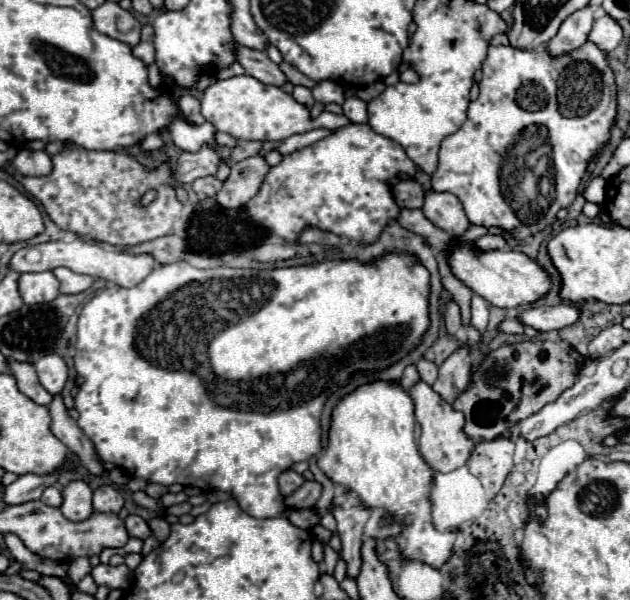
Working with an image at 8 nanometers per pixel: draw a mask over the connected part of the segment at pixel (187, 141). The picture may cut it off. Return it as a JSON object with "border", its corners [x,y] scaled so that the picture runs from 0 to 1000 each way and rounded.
{"border":[[[276,202],[267,218],[273,222],[273,235],[289,252],[314,252],[321,242],[343,242],[340,235],[340,212],[333,205],[324,208],[302,208],[295,202]]]}

